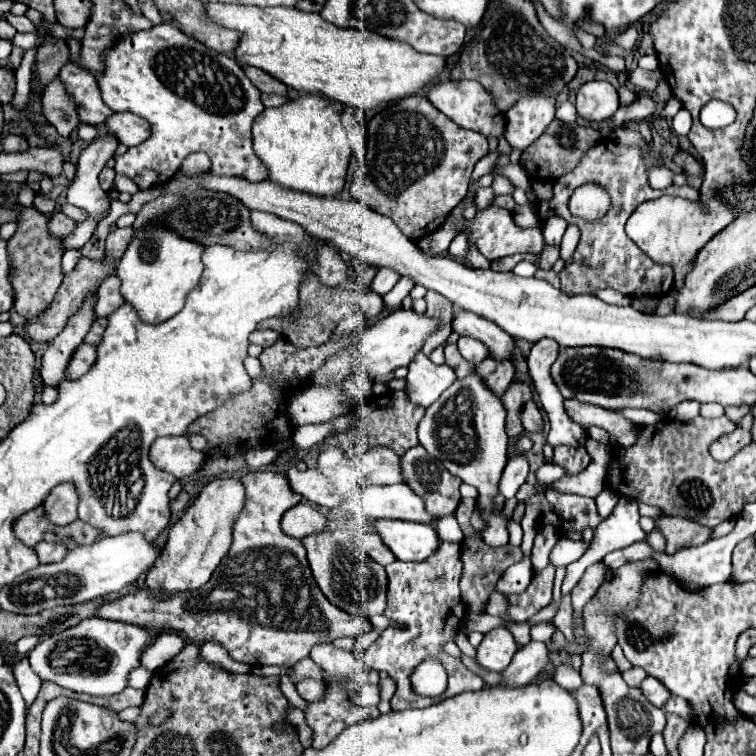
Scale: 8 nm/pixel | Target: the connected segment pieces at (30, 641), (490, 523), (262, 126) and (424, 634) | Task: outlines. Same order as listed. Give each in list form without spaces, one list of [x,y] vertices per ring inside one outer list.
[[[37,635],[23,637],[15,643],[16,654],[20,656],[28,654],[36,646],[38,641],[39,637]]]
[[[476,371],[462,379],[464,387],[450,387],[442,397],[426,409],[424,419],[418,425],[418,439],[422,447],[442,461],[442,465],[464,483],[478,489],[476,507],[480,511],[486,529],[480,531],[486,545],[506,545],[508,543],[508,519],[502,517],[504,501],[498,495],[498,481],[502,469],[508,461],[508,437],[504,431],[506,409],[502,401],[480,381]]]
[[[300,95],[282,107],[264,109],[252,125],[254,151],[264,161],[270,181],[294,191],[334,197],[342,191],[350,161],[346,129],[340,123],[342,105],[322,95]]]
[[[440,543],[436,555],[422,563],[404,563],[394,561],[386,565],[388,573],[388,609],[386,615],[392,617],[396,623],[404,625],[404,629],[388,627],[380,633],[380,637],[368,647],[364,655],[364,665],[368,669],[384,669],[396,681],[396,693],[392,697],[392,711],[402,709],[420,709],[434,703],[430,697],[420,697],[414,693],[410,675],[414,669],[428,657],[440,657],[440,663],[448,671],[448,697],[454,697],[464,691],[478,691],[484,687],[484,681],[474,675],[470,669],[462,665],[460,659],[454,659],[442,653],[442,645],[454,641],[456,631],[464,623],[466,605],[460,599],[458,581],[462,575],[462,561],[460,561],[460,545],[456,543]]]

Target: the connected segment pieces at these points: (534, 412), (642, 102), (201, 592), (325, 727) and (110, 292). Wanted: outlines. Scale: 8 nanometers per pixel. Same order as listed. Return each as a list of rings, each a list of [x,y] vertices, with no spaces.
[[[528,401],[522,409],[522,423],[524,423],[524,429],[528,433],[538,433],[544,429],[544,421],[542,421],[542,415],[536,407],[534,401]]]
[[[636,97],[630,105],[620,107],[610,121],[612,121],[612,127],[618,127],[624,121],[642,121],[652,113],[654,113],[654,101],[650,97]]]
[[[248,471],[240,477],[242,485],[246,489],[246,501],[242,511],[236,517],[236,523],[232,527],[232,547],[228,555],[220,561],[216,571],[212,573],[212,579],[194,591],[184,591],[178,595],[158,597],[152,595],[146,589],[140,589],[136,595],[122,595],[114,601],[104,603],[98,609],[98,617],[112,619],[112,621],[124,621],[132,625],[148,627],[156,633],[164,629],[184,631],[188,639],[194,643],[206,643],[206,641],[218,641],[222,643],[232,659],[248,665],[284,665],[292,667],[300,659],[310,655],[310,649],[318,643],[332,643],[338,637],[360,637],[372,631],[370,619],[366,615],[348,615],[346,611],[334,607],[328,603],[328,599],[322,595],[318,585],[314,583],[312,571],[306,561],[306,549],[300,539],[288,537],[280,529],[282,515],[302,501],[302,495],[294,493],[290,489],[290,483],[280,473],[266,471]]]
[[[334,683],[326,687],[326,695],[322,701],[308,703],[306,723],[314,731],[314,749],[324,749],[330,741],[334,741],[350,721],[376,719],[380,711],[376,707],[356,707],[344,693],[342,683]]]
[[[112,275],[100,285],[100,289],[96,293],[96,305],[94,305],[96,317],[94,319],[108,317],[122,305],[124,305],[124,301],[122,301],[122,295],[120,295],[120,279],[116,275]]]

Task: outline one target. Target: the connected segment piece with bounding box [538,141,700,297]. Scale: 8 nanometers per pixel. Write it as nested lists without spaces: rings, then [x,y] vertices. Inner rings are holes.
[[[598,143],[594,145],[590,151],[586,151],[586,155],[582,157],[582,161],[576,165],[574,171],[570,171],[568,175],[564,175],[562,179],[558,179],[554,183],[554,197],[552,201],[546,203],[538,203],[538,211],[540,217],[550,217],[550,215],[560,215],[564,217],[568,223],[574,223],[580,227],[580,243],[572,255],[570,261],[566,261],[566,267],[558,274],[561,283],[561,291],[566,295],[586,295],[587,294],[587,265],[593,265],[590,272],[590,289],[611,288],[628,297],[642,297],[642,295],[668,295],[672,291],[672,283],[674,283],[674,271],[670,265],[658,264],[648,255],[644,255],[638,245],[628,239],[628,235],[624,231],[624,225],[628,221],[628,217],[634,213],[634,209],[650,199],[658,199],[662,195],[678,195],[690,201],[698,201],[698,189],[694,187],[668,187],[668,189],[652,189],[648,185],[648,177],[646,177],[646,167],[642,163],[642,153],[636,147],[624,147],[620,143]],[[584,183],[596,183],[600,187],[604,187],[610,195],[610,209],[602,219],[596,221],[586,221],[580,217],[574,217],[568,209],[568,199],[574,193],[574,189],[578,189]]]

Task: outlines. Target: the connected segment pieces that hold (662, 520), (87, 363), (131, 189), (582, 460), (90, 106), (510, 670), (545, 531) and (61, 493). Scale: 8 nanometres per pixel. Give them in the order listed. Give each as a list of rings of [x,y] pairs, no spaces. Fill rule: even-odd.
[[[660,515],[654,519],[654,523],[656,523],[656,529],[666,537],[666,553],[676,553],[678,549],[706,543],[712,531],[684,517]]]
[[[82,343],[76,353],[72,355],[70,359],[70,365],[68,365],[68,377],[70,379],[78,379],[82,375],[86,375],[86,371],[90,371],[90,367],[96,363],[96,347],[94,345],[88,345],[88,343]]]
[[[116,174],[115,186],[118,191],[127,191],[131,195],[134,195],[139,190],[137,185],[130,178],[121,174]]]
[[[556,447],[552,463],[564,467],[568,475],[578,475],[590,463],[590,455],[584,447]]]
[[[66,63],[60,71],[60,79],[66,85],[66,91],[78,103],[80,121],[88,125],[102,125],[114,111],[102,103],[102,95],[98,91],[98,81],[90,71],[82,71],[82,67],[74,63]]]
[[[530,641],[526,647],[518,649],[518,653],[514,655],[510,667],[506,667],[502,675],[500,685],[502,687],[524,687],[526,683],[532,683],[538,673],[546,667],[546,663],[550,661],[550,651],[544,643],[540,641]]]
[[[542,525],[538,529],[538,535],[536,535],[536,541],[532,547],[532,569],[534,569],[534,573],[542,571],[548,565],[548,555],[552,551],[552,547],[556,545],[556,541],[558,541],[558,533],[550,525]]]
[[[60,483],[58,487],[54,487],[54,491],[50,491],[48,499],[44,501],[44,509],[48,519],[54,525],[68,525],[72,523],[78,515],[78,495],[76,495],[76,487],[72,483]]]

